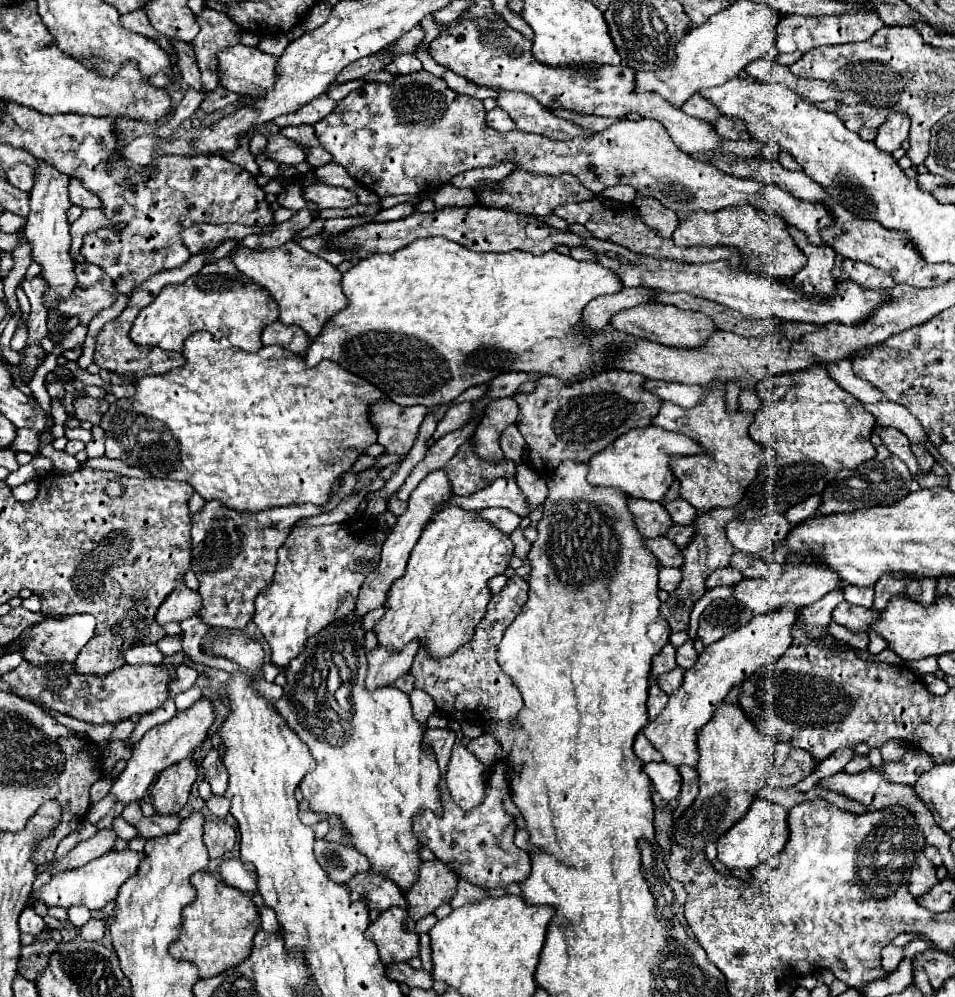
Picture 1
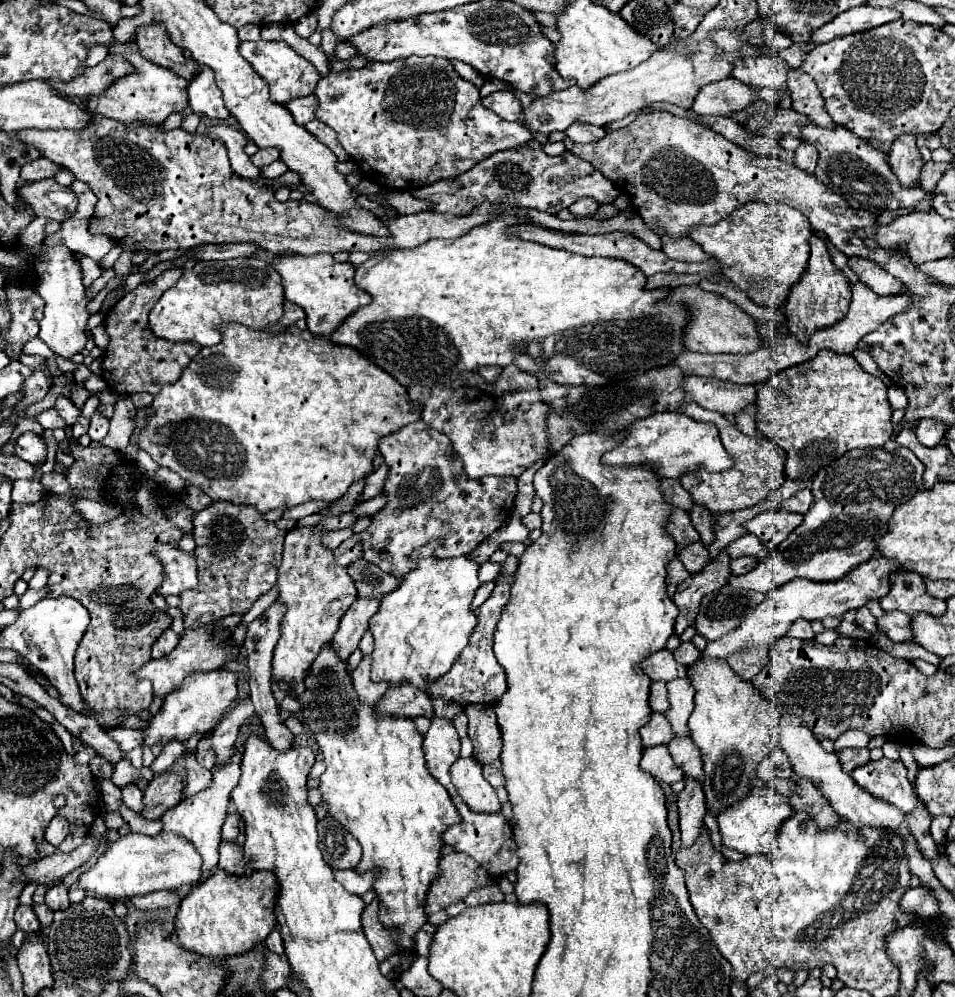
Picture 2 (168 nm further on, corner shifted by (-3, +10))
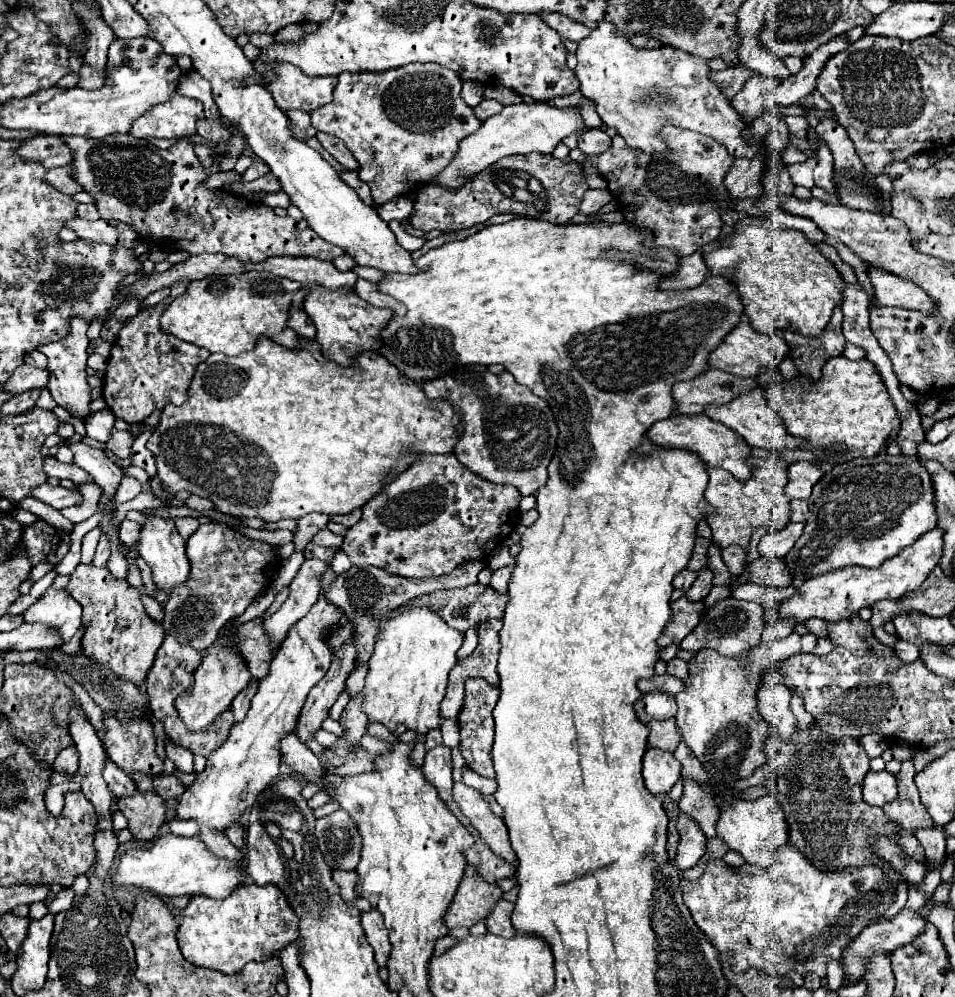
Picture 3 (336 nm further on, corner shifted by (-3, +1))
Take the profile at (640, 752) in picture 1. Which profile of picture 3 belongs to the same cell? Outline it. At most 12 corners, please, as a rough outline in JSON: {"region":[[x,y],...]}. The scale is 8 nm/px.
{"region":[[676,719],[650,721],[648,747],[674,751]]}

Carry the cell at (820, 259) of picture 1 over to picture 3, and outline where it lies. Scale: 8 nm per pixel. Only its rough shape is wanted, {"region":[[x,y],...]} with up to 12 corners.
{"region":[[840,305],[818,339],[784,331],[798,371],[818,379],[822,365],[840,355]]}

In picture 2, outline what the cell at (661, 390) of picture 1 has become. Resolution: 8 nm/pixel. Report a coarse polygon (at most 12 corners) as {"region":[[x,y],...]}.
{"region":[[690,376],[684,390],[702,408],[740,414],[754,384]]}

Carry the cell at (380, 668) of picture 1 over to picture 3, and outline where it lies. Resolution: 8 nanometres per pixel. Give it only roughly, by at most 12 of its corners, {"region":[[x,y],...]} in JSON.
{"region":[[364,695],[346,705],[340,725],[346,733],[332,747],[338,755],[354,751],[366,735],[368,717],[362,711]]}

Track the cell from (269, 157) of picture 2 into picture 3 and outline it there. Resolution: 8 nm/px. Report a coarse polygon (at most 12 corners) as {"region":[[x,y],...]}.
{"region":[[254,161],[242,175],[242,181],[254,181],[270,173],[264,161]]}

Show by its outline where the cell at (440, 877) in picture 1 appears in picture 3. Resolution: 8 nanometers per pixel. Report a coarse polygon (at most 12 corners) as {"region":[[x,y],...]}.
{"region":[[478,875],[460,881],[444,925],[482,921],[500,897],[498,885]]}

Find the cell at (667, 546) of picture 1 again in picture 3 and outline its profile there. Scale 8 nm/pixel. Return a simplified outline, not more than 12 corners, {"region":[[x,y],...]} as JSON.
{"region":[[698,571],[686,593],[690,601],[704,599],[712,589],[712,571]]}

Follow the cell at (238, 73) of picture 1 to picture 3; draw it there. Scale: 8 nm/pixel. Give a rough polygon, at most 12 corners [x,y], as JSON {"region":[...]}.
{"region":[[292,63],[266,81],[282,111],[332,101],[336,77],[310,77]]}

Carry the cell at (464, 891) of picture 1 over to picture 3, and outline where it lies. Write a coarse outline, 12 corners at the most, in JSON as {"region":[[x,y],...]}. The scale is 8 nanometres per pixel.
{"region":[[500,899],[484,919],[490,933],[512,937],[512,903]]}

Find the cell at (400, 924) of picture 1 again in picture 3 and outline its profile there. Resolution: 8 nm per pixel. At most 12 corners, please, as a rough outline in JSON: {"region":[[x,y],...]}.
{"region":[[376,909],[362,913],[378,967],[386,967],[390,941]]}

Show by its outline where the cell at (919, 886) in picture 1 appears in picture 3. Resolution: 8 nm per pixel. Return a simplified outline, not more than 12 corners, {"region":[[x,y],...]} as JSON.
{"region":[[902,761],[898,801],[884,813],[914,833],[934,827],[914,783],[912,761]]}

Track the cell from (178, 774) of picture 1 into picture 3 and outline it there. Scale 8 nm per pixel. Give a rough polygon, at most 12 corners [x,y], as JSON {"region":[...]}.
{"region":[[154,791],[118,799],[128,829],[152,841],[166,821],[166,803]]}

